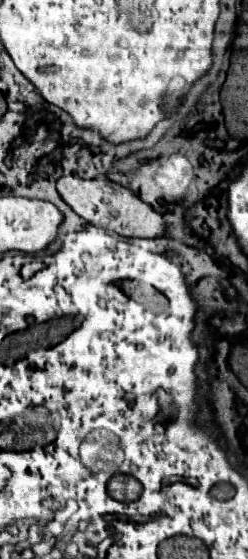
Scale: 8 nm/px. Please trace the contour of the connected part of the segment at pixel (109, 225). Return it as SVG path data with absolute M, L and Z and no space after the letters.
M63 176L57 180L57 192L61 198L89 224L99 226L103 230L111 230L121 236L141 236L155 238L163 236L165 224L159 212L155 212L149 204L141 202L129 188L115 184L111 180L83 180L77 176Z

